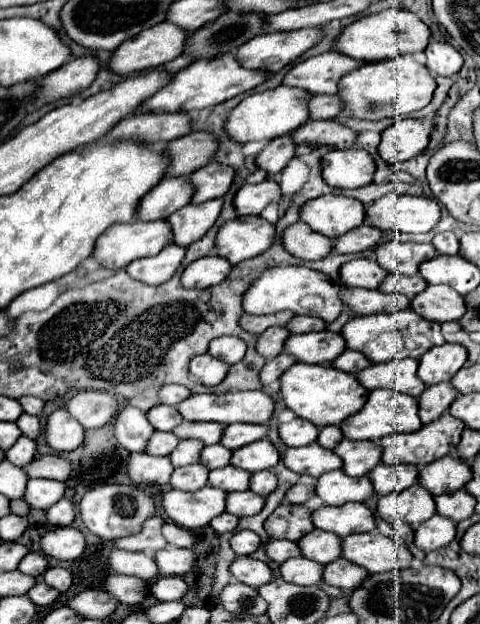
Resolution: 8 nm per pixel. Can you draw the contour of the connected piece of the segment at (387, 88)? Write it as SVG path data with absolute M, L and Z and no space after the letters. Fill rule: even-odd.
M402 55L376 63L362 63L354 71L346 73L338 81L338 97L342 103L342 113L354 119L392 119L408 115L426 107L436 89L434 77L426 71L426 65L420 63L414 55Z

